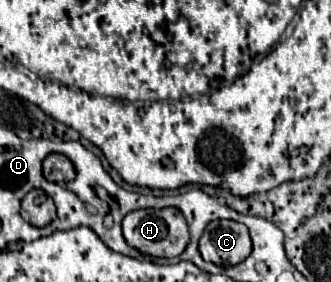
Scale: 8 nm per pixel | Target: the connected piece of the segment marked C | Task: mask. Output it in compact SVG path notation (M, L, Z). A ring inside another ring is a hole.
M233 220L209 222L199 240L199 252L205 262L235 266L251 254L249 230L245 224Z

